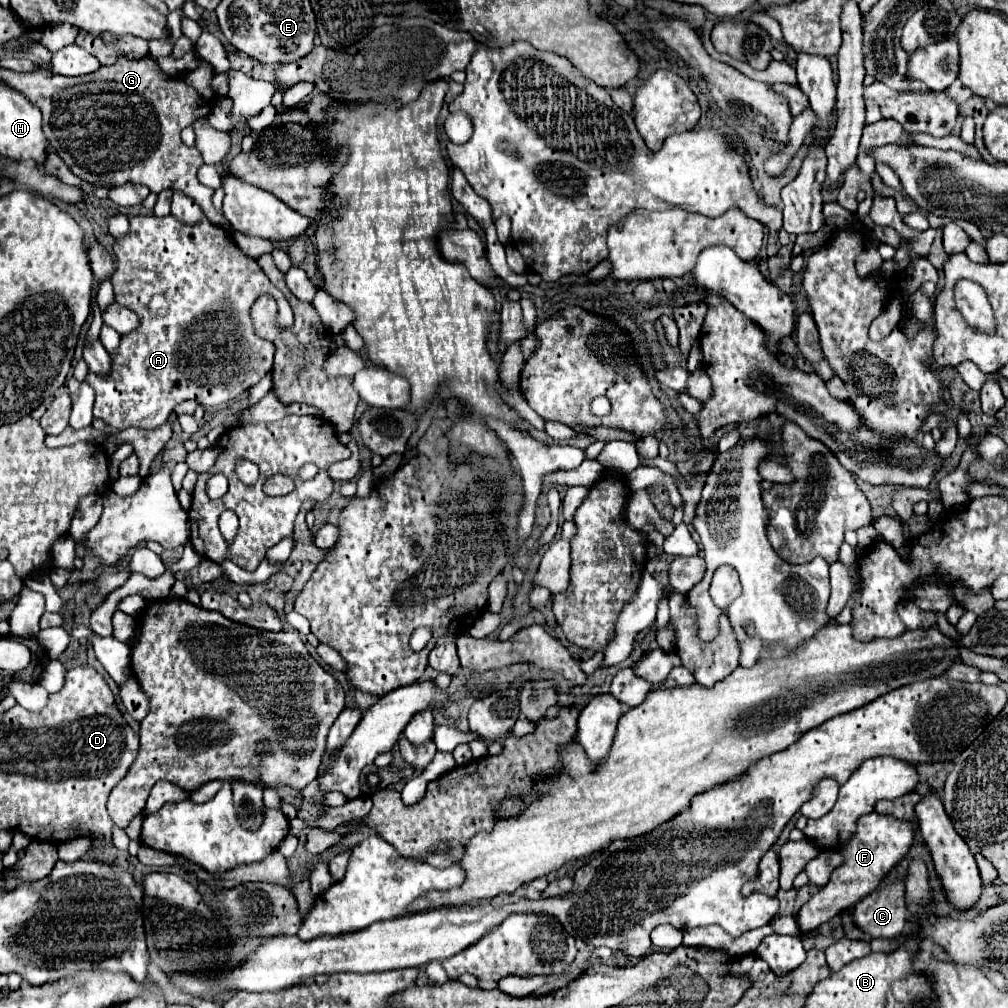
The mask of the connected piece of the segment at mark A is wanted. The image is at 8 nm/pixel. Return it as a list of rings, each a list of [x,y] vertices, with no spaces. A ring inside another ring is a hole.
[[[135,216],[129,218],[129,232],[117,240],[117,272],[113,276],[115,302],[131,308],[141,324],[135,332],[121,336],[119,352],[111,356],[113,366],[107,378],[87,374],[87,382],[95,388],[93,416],[105,420],[113,428],[145,428],[153,430],[167,422],[173,408],[183,400],[197,400],[203,406],[219,406],[235,400],[243,390],[257,384],[271,368],[275,344],[261,340],[253,332],[249,318],[251,304],[259,294],[271,294],[277,300],[277,324],[291,324],[293,310],[265,276],[261,266],[245,256],[233,238],[223,230],[201,220],[195,226],[185,226],[173,216]]]

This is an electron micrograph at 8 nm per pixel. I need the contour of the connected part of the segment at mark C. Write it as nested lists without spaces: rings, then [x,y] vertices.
[[[893,884],[871,892],[853,908],[853,922],[871,938],[893,938],[903,932],[907,920],[905,886]]]

